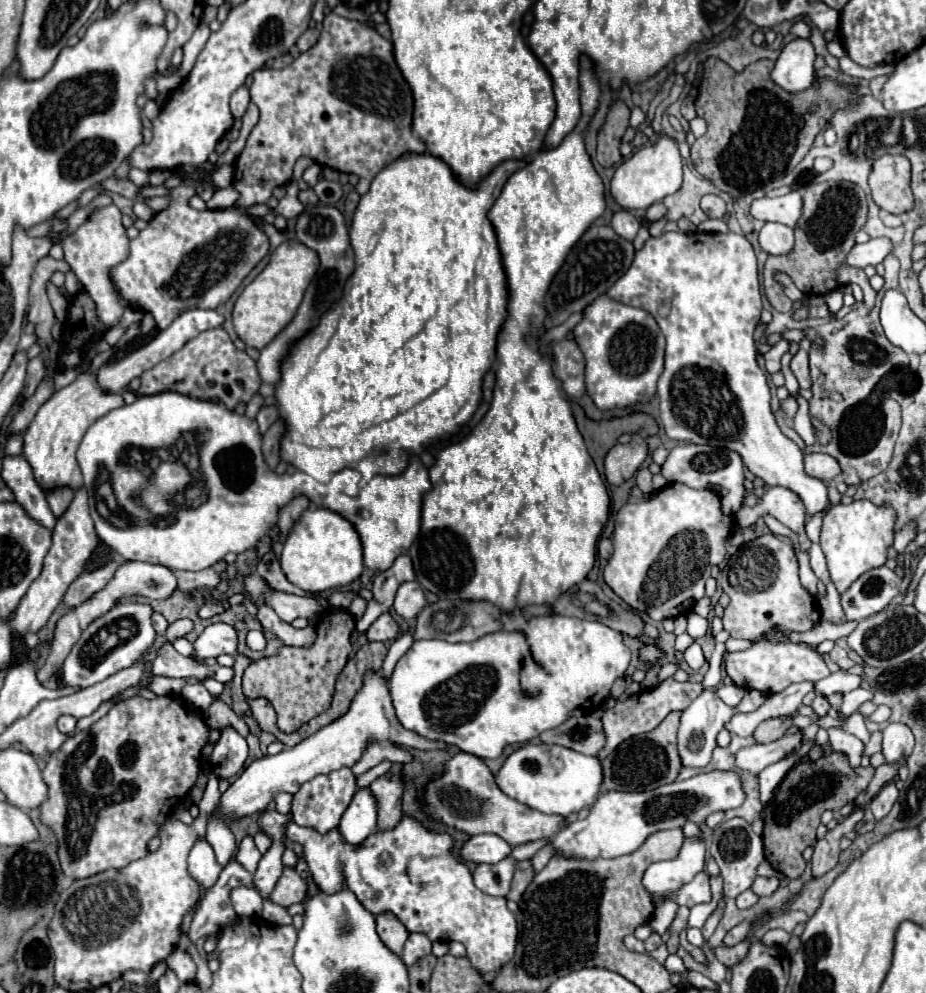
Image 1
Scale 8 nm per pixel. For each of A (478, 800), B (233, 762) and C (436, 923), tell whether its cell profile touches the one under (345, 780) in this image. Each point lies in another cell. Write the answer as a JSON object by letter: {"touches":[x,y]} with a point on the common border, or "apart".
{"A":"apart","B":"apart","C":{"touches":[313,827]}}

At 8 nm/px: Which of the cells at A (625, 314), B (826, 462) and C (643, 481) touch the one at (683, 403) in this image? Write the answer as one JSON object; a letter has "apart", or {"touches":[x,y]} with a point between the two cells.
{"A":{"touches":[658,327]},"B":{"touches":[808,473]},"C":"apart"}

